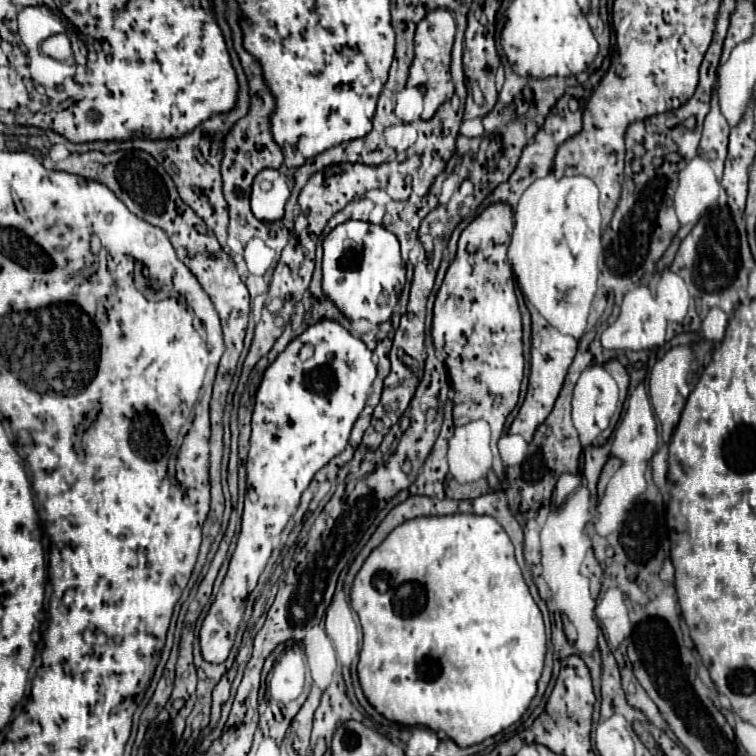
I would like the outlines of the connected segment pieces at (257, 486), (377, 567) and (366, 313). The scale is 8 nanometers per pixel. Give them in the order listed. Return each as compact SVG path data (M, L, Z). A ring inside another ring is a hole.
M322 318L320 322L308 326L266 368L256 392L256 404L252 414L252 446L246 462L246 470L248 470L246 482L250 490L244 502L242 530L230 560L228 574L200 628L200 648L206 662L220 664L228 658L238 624L244 616L246 598L254 590L258 576L262 574L274 550L274 540L280 536L286 522L296 512L300 504L300 496L310 486L314 474L346 448L350 430L366 406L366 398L370 394L374 378L376 378L376 364L372 362L372 352L366 348L366 344L360 338L352 336L336 320L328 320L328 318Z
M454 514L450 518L414 518L414 522L404 522L402 526L394 528L388 534L386 542L382 542L382 546L378 546L378 550L372 550L372 554L366 558L364 566L356 574L350 602L352 608L358 612L364 630L364 644L358 662L360 686L368 702L384 718L406 726L428 726L434 732L444 732L448 738L454 738L458 746L474 746L518 722L530 706L536 694L536 682L544 666L546 632L540 608L532 600L522 572L514 560L514 546L494 518L476 514Z
M346 220L324 238L322 290L342 310L348 320L366 318L372 324L386 322L400 298L406 270L400 256L398 238L384 226Z

